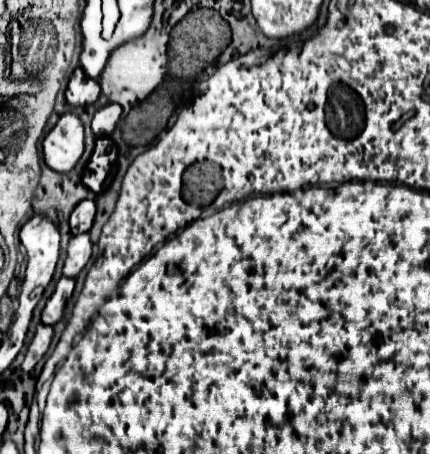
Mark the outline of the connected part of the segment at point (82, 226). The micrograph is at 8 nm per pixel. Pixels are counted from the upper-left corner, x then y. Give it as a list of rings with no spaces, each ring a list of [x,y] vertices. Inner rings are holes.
[[[82,200],[70,214],[70,232],[72,234],[88,232],[92,228],[94,216],[96,216],[96,204],[92,200]]]

